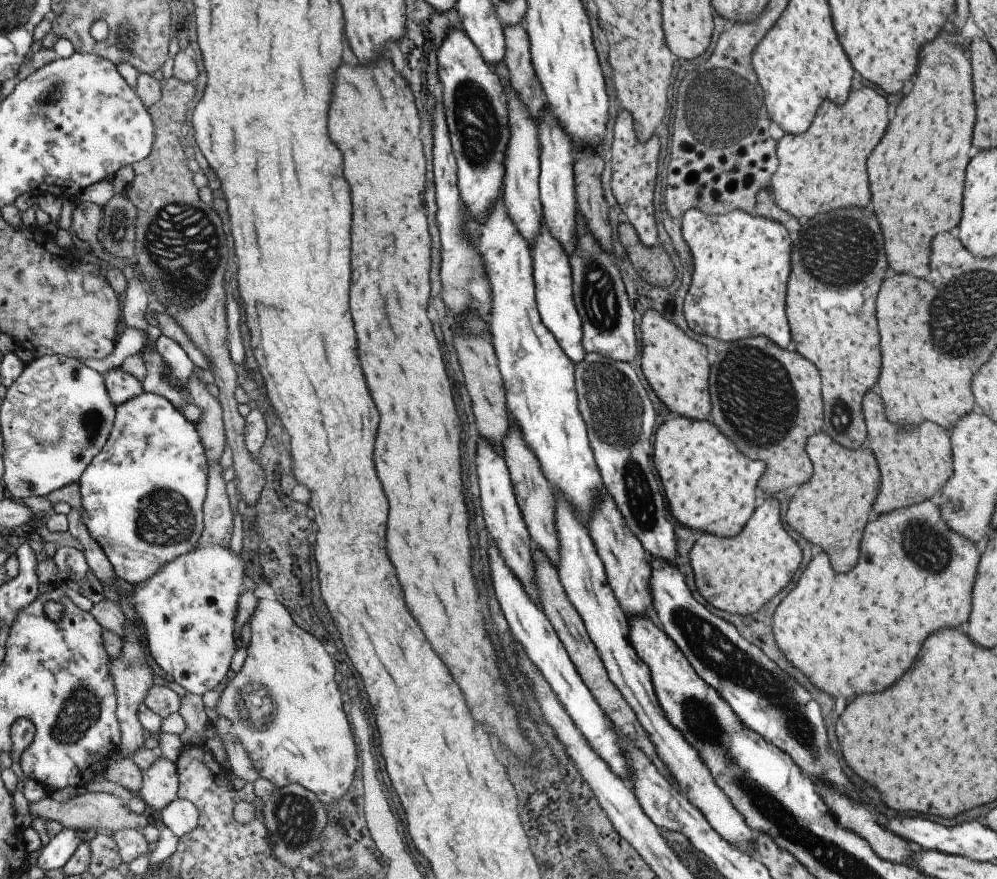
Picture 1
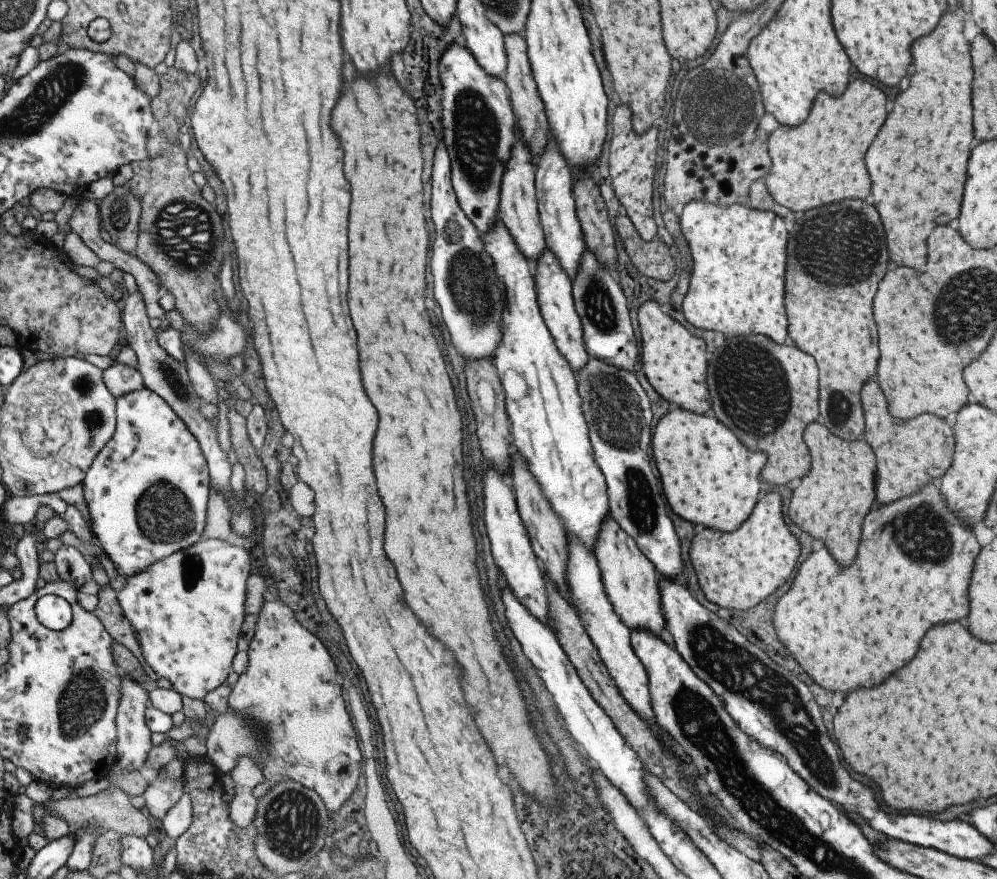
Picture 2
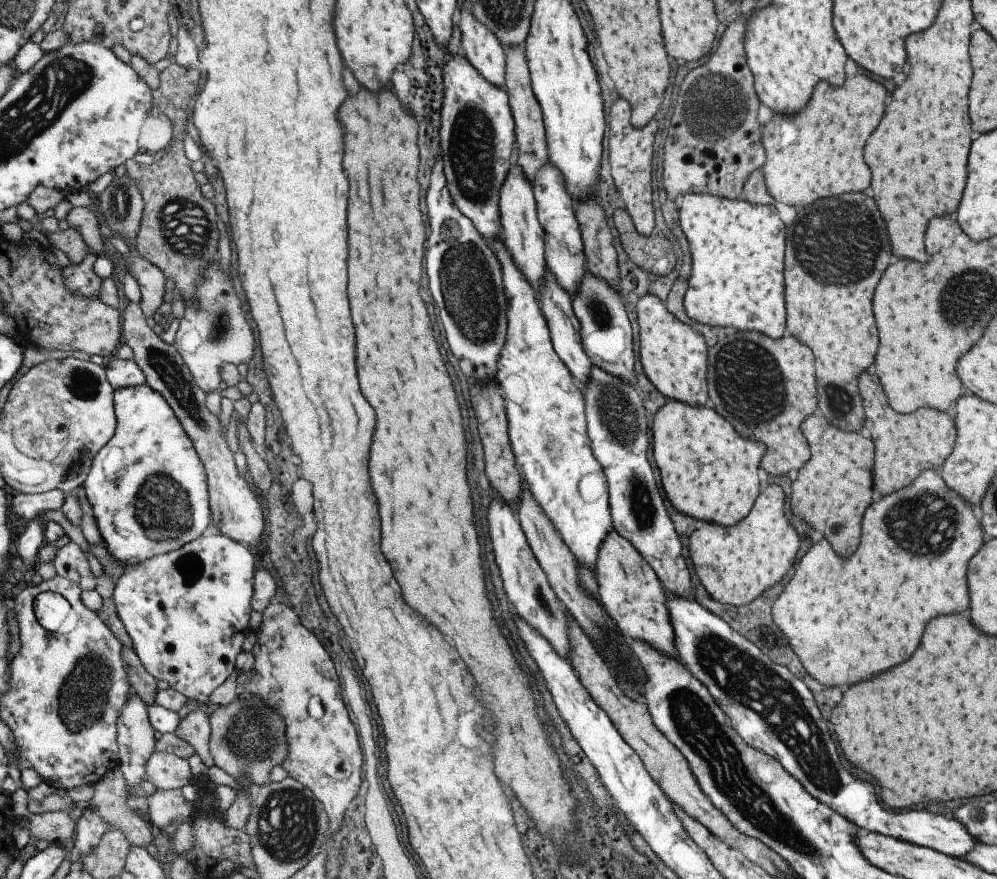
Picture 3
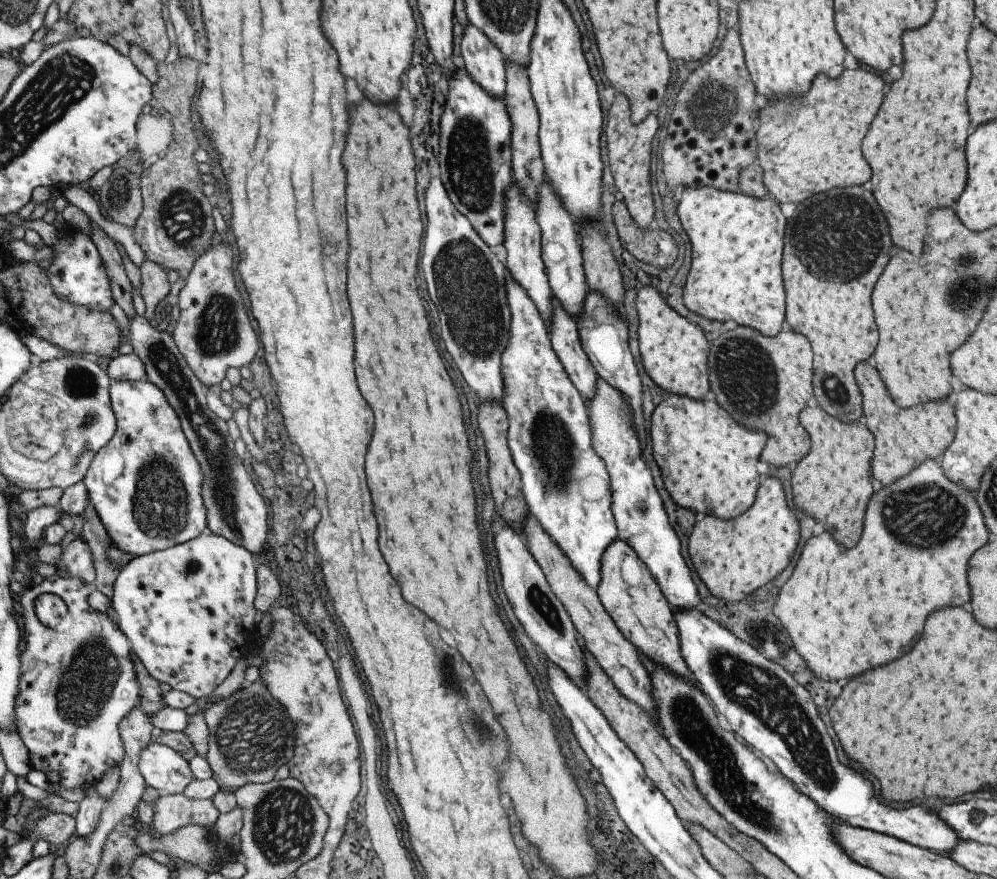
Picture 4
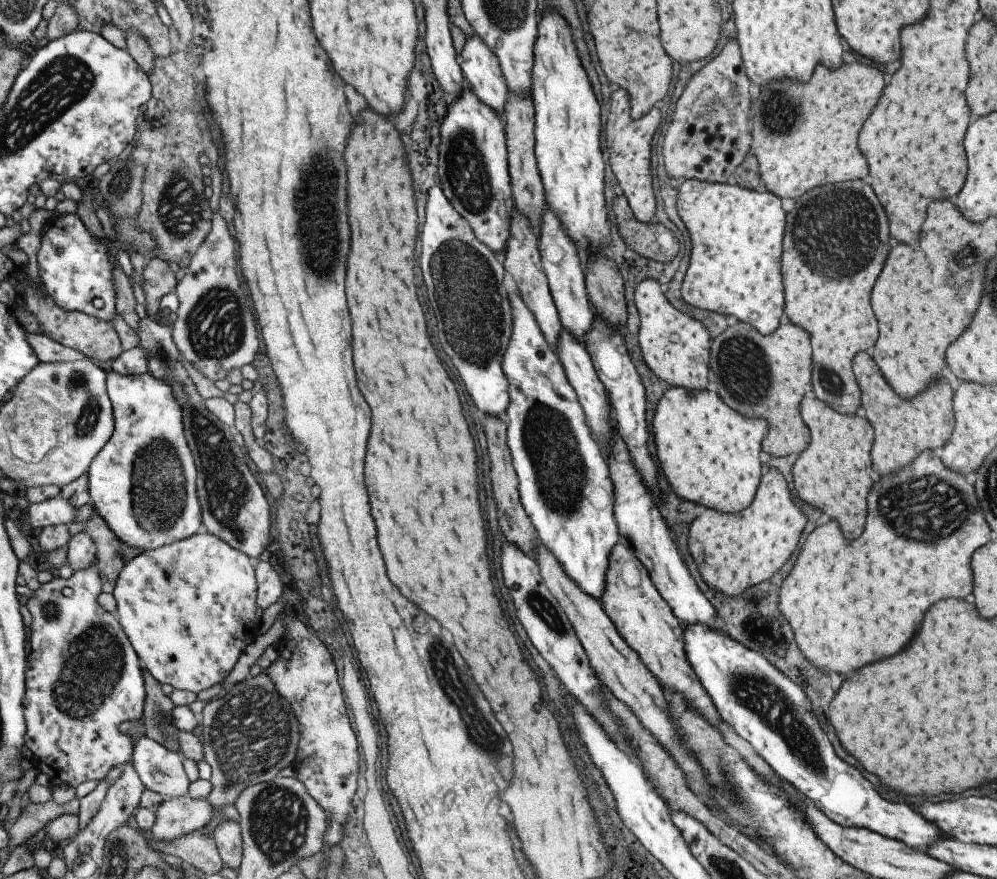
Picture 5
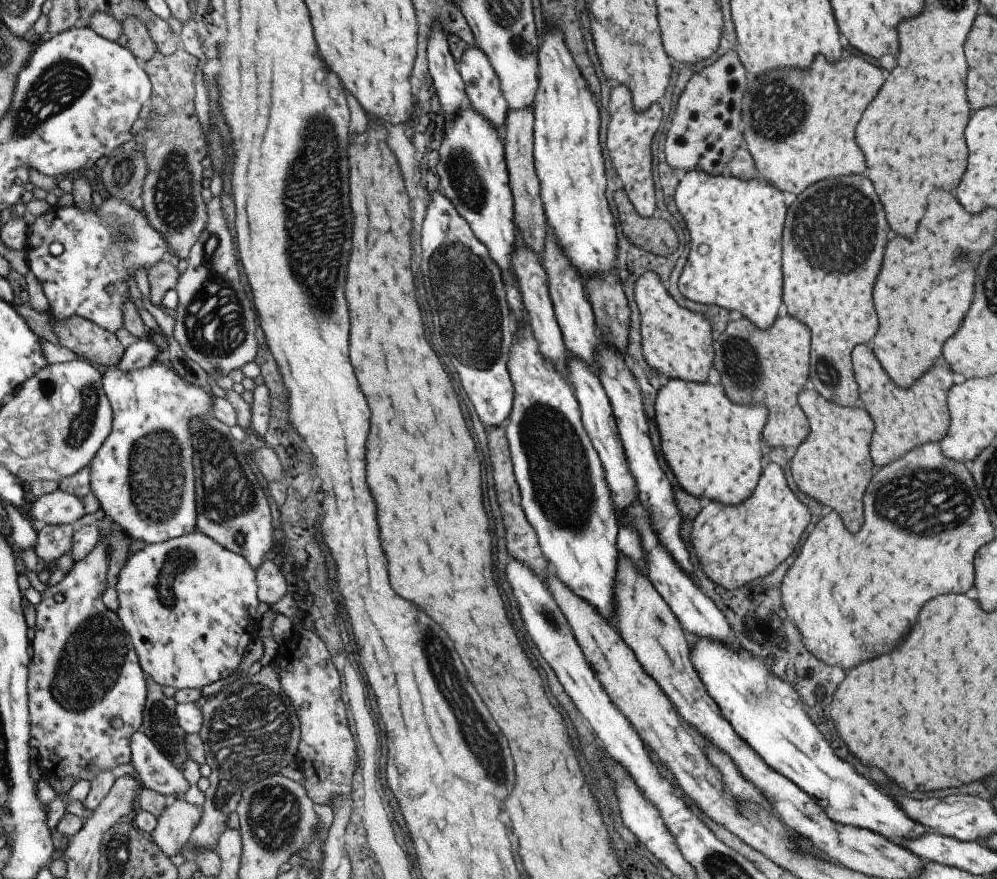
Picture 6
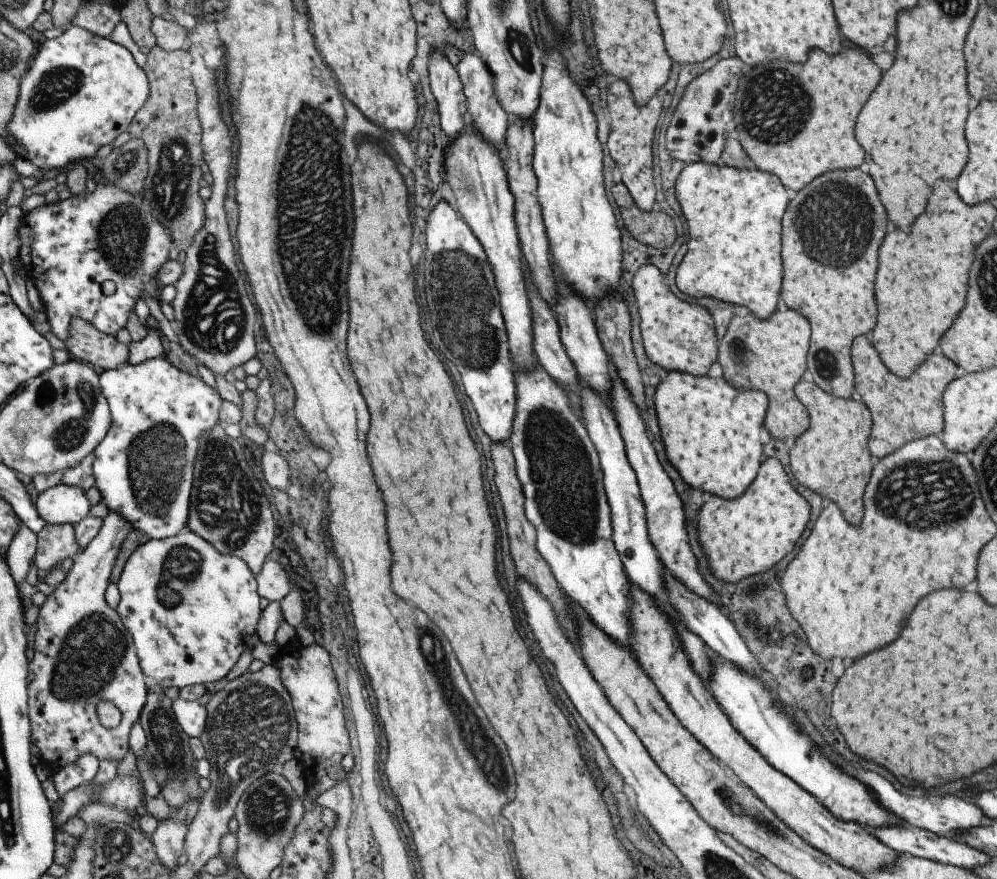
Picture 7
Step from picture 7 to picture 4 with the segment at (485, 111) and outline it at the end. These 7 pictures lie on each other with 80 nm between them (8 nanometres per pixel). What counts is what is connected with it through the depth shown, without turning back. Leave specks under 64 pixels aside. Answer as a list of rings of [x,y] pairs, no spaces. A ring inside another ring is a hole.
[[[463,26],[460,41],[461,58],[469,76],[487,94],[497,98],[504,95],[506,65],[501,51],[476,26]]]

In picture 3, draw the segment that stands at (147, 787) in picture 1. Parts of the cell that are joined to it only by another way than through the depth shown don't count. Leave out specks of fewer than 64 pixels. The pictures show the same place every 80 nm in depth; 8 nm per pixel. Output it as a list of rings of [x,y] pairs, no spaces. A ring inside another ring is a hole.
[[[179,789],[157,790],[151,793],[147,798],[147,816],[149,822],[164,829],[166,824],[179,821],[190,822],[193,814],[193,803],[183,800]]]

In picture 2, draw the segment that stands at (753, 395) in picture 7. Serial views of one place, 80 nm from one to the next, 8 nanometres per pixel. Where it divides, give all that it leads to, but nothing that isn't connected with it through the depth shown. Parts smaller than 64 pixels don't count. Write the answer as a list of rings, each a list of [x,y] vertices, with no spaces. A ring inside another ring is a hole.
[[[677,406],[661,418],[657,419],[652,427],[651,452],[655,466],[659,471],[660,489],[662,496],[672,514],[681,520],[693,524],[701,524],[705,528],[713,528],[719,532],[733,532],[749,516],[753,504],[759,494],[759,474],[765,464],[766,456],[763,453],[745,450],[737,438],[715,418],[711,413],[695,416],[693,412],[683,412]]]

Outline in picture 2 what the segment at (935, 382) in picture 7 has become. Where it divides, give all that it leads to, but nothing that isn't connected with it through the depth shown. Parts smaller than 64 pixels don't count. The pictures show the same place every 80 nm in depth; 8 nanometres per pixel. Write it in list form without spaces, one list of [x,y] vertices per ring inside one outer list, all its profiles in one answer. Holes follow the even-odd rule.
[[[867,382],[861,388],[861,408],[865,412],[863,438],[871,446],[877,460],[874,484],[875,502],[879,506],[913,495],[933,478],[943,476],[954,455],[952,428],[943,420],[929,414],[921,414],[915,420],[907,422],[891,418],[887,414],[885,398],[873,382]]]

